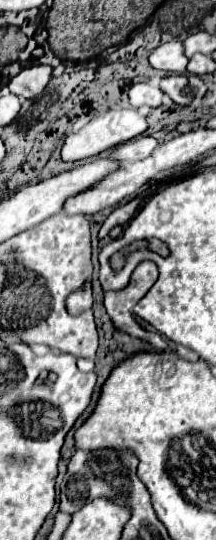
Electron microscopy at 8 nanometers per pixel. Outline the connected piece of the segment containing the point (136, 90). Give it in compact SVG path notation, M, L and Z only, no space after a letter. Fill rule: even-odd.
M133 83L129 89L129 101L133 107L159 107L163 99L163 91L151 87L149 83Z

